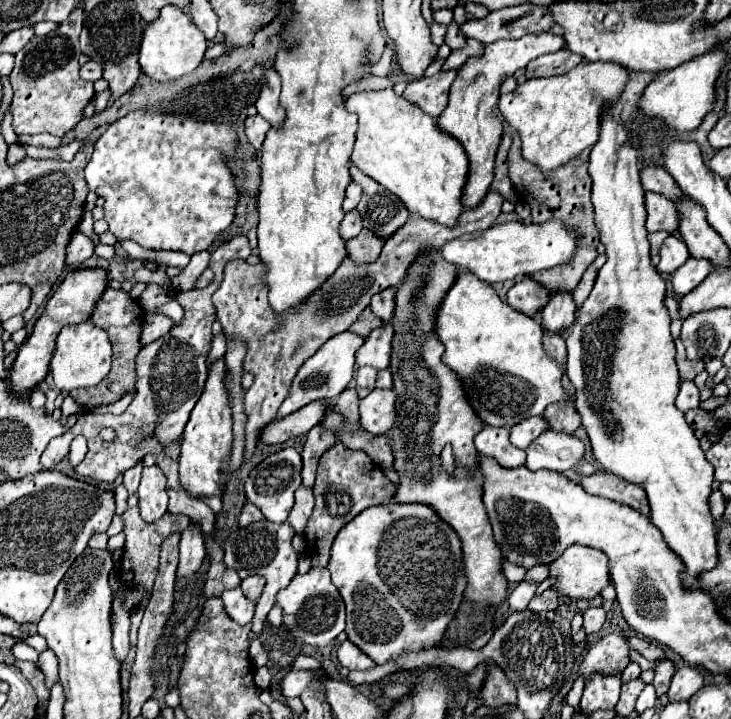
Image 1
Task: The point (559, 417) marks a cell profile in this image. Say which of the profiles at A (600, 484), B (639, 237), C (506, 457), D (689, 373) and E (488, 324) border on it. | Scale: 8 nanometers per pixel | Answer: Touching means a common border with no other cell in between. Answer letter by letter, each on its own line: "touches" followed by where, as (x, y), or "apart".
A: apart
B: touches (576, 410)
C: apart
D: apart
E: touches (554, 403)

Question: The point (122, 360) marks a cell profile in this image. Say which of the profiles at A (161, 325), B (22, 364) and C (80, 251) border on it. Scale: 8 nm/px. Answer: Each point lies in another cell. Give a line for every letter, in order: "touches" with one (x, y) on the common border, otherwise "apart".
A: touches (141, 330)
B: touches (97, 301)
C: apart

